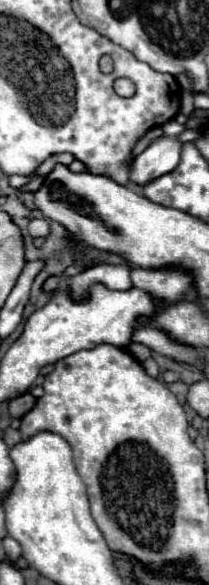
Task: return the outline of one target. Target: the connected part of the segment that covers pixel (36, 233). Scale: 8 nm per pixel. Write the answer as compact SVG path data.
M32 219L28 225L28 233L32 237L48 237L50 235L50 223L46 219Z

